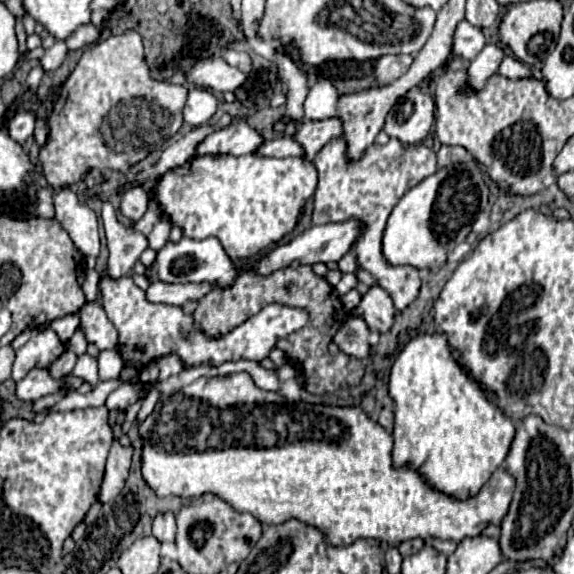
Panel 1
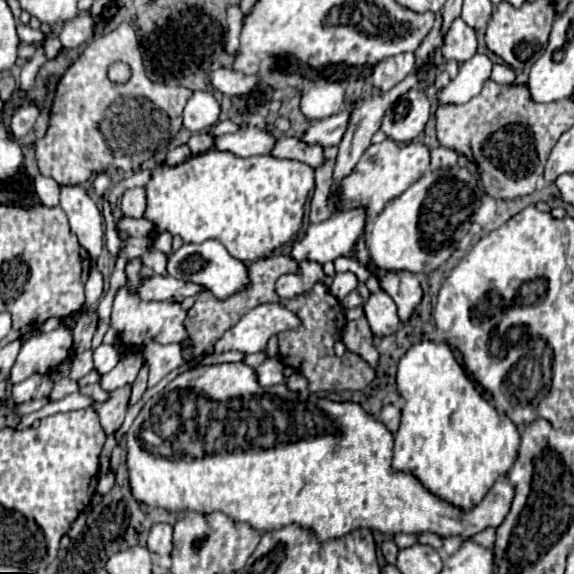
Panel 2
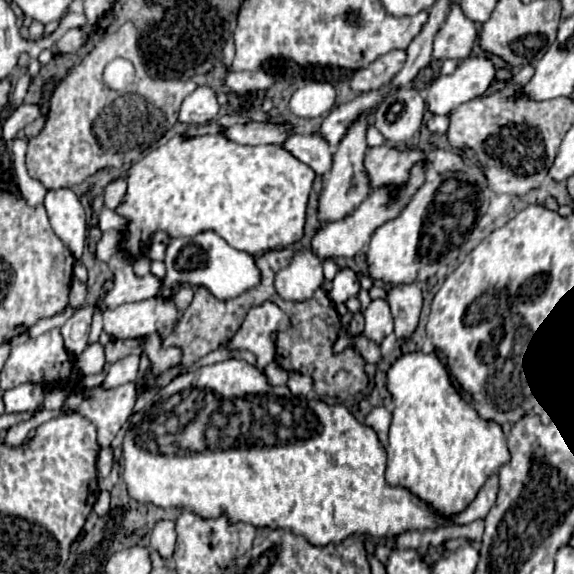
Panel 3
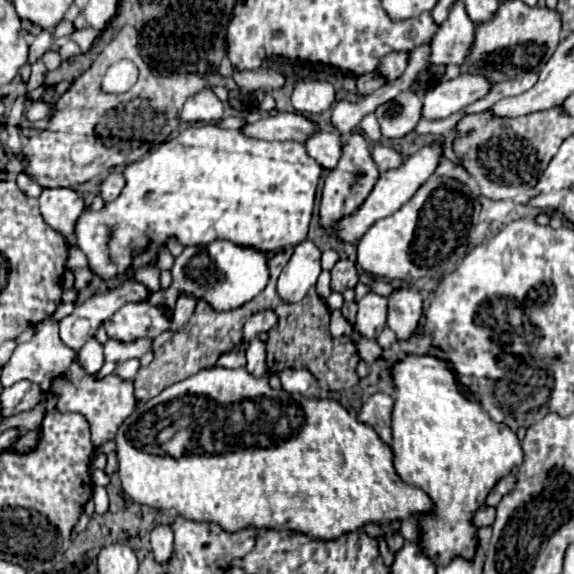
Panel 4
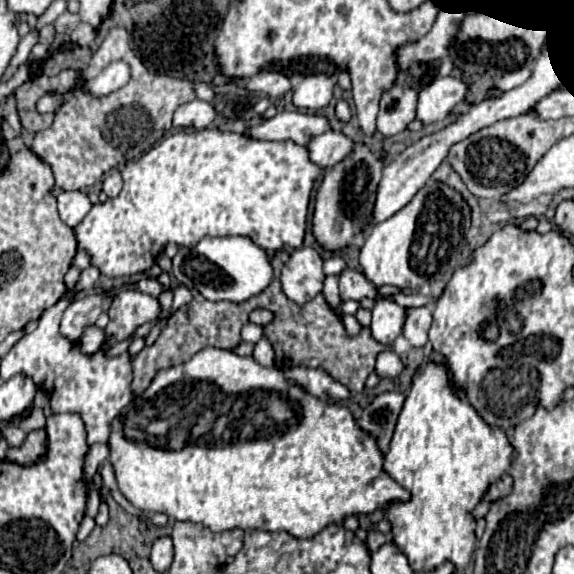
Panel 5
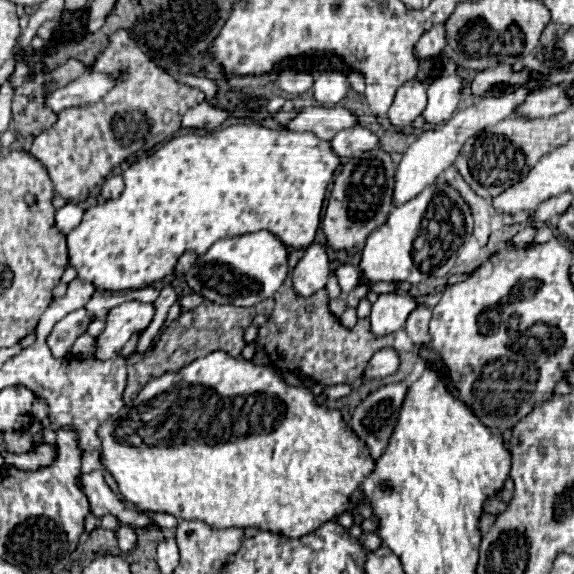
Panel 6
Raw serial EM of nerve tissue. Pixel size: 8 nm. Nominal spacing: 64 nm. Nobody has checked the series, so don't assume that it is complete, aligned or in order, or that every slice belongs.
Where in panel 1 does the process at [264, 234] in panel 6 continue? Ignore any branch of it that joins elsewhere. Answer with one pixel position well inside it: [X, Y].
[189, 261]

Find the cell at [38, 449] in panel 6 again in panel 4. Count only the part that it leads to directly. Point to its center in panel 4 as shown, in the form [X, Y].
[29, 441]

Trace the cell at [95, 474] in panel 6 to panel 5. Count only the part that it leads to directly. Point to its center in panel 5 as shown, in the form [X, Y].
[93, 501]

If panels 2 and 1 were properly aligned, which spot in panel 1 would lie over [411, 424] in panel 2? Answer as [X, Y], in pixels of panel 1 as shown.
[406, 425]

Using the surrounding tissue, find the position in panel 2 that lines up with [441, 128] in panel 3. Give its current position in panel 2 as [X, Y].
[438, 129]

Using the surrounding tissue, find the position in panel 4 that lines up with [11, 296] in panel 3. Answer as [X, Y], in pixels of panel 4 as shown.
[10, 293]

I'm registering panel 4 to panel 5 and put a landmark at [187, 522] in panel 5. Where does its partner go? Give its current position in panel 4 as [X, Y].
[189, 520]

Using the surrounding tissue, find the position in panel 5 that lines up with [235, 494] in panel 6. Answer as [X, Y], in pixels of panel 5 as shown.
[233, 495]

